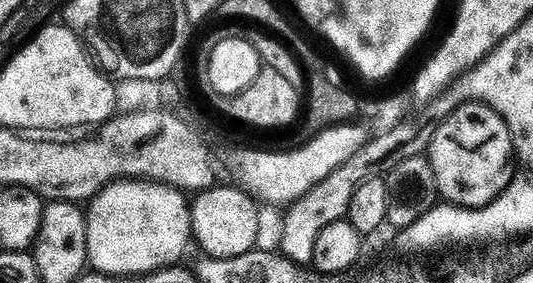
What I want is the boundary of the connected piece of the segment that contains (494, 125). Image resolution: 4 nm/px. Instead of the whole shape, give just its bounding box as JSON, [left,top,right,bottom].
[427,102,515,208]

